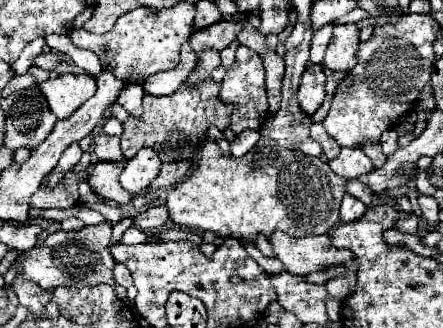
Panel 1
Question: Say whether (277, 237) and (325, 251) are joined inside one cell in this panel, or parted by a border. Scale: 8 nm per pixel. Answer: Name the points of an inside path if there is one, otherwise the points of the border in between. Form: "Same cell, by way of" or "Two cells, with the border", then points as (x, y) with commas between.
Same cell, by way of (301, 248)

